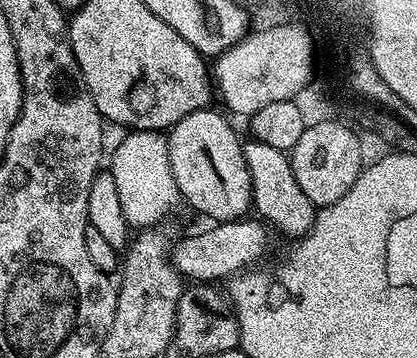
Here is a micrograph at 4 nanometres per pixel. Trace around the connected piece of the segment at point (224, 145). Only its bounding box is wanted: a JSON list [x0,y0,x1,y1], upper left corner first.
[168,108,253,222]

